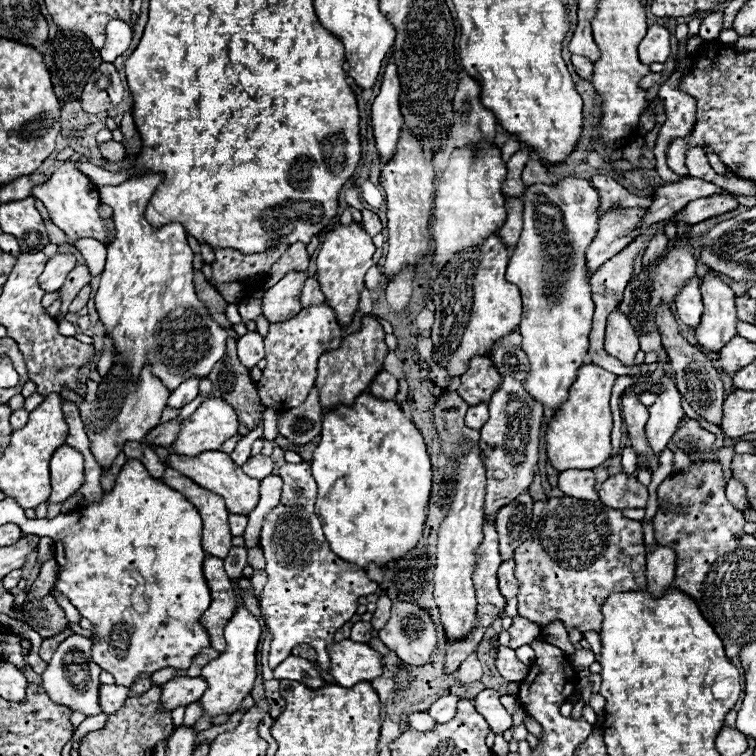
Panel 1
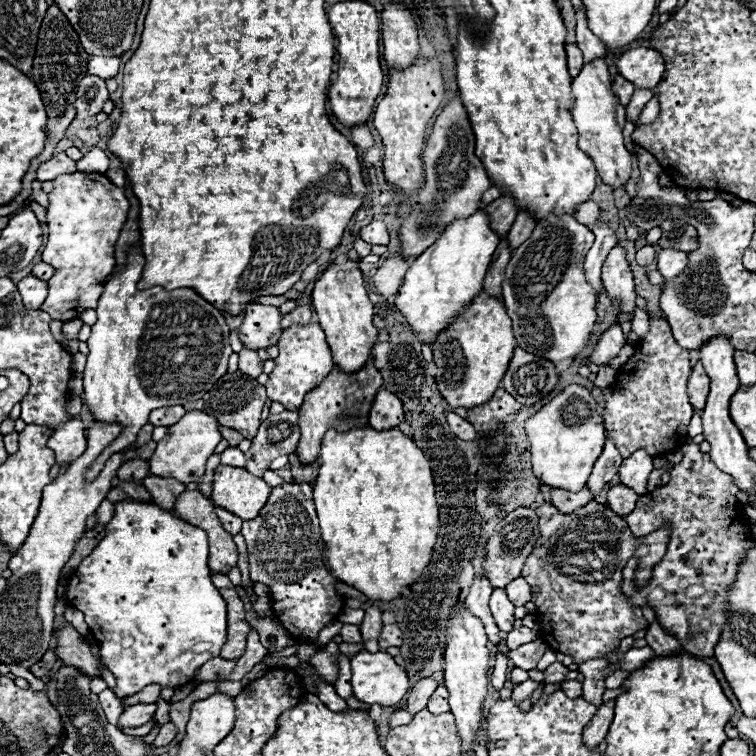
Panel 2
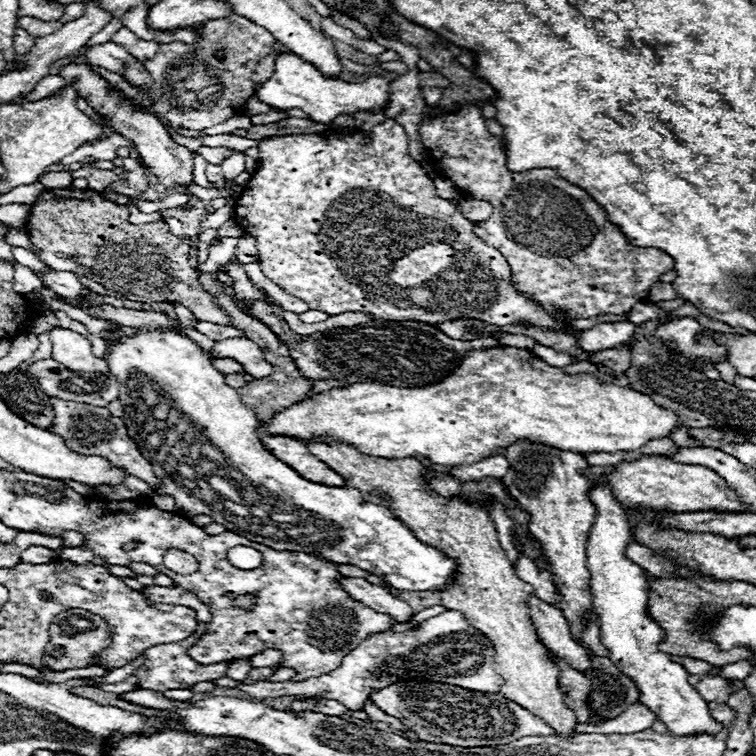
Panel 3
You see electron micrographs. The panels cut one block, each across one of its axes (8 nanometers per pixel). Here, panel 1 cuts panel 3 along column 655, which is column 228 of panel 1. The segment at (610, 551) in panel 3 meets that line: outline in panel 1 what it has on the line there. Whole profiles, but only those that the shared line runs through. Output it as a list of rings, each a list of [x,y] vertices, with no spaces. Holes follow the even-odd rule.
[[[234,580],[234,592],[238,598],[234,616],[230,618],[230,622],[224,626],[224,638],[226,638],[226,650],[220,652],[220,656],[212,662],[208,662],[202,668],[202,678],[206,678],[208,682],[208,690],[204,692],[204,698],[200,698],[200,704],[204,706],[204,710],[208,714],[204,714],[196,724],[194,730],[202,732],[206,728],[210,728],[210,722],[214,716],[218,714],[230,714],[234,710],[238,710],[240,702],[250,694],[254,680],[256,680],[256,646],[262,634],[262,626],[258,622],[258,618],[244,606],[240,588],[238,588],[238,580]]]

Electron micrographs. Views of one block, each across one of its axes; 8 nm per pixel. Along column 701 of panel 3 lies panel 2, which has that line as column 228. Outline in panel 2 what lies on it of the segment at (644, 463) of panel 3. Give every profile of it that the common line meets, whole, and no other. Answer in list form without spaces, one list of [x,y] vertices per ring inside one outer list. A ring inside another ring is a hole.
[[[218,466],[212,482],[212,502],[242,520],[252,520],[270,496],[270,486],[244,468]]]

